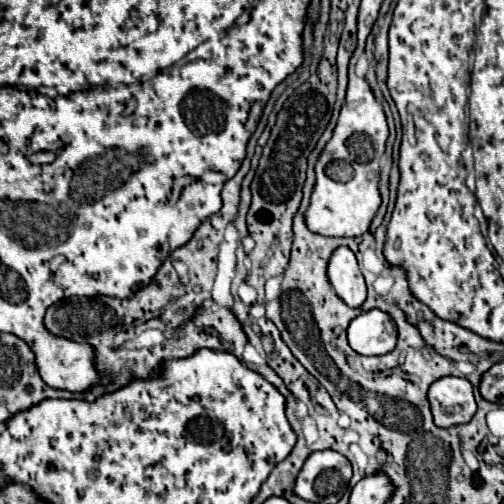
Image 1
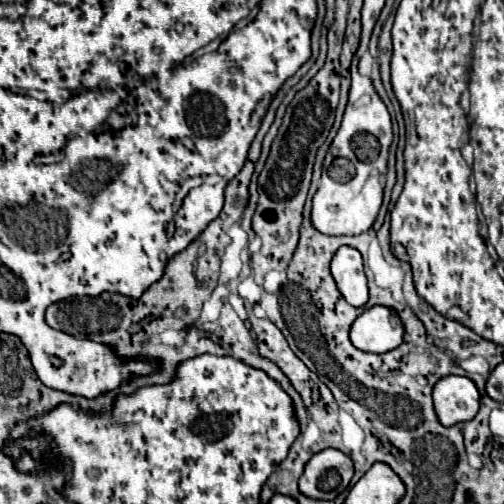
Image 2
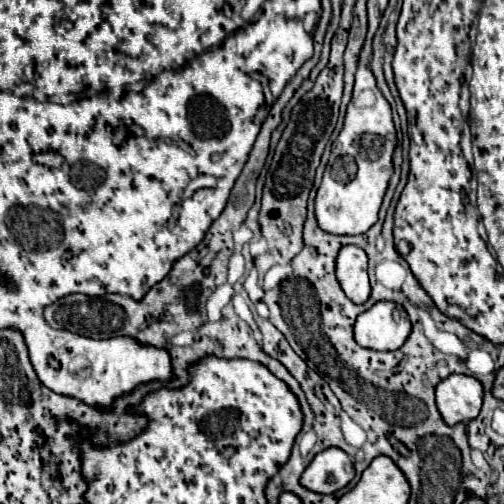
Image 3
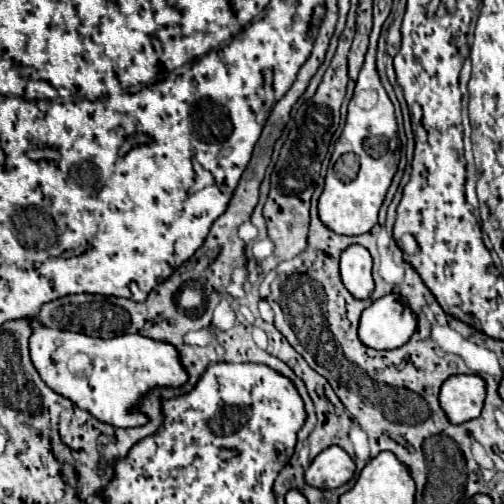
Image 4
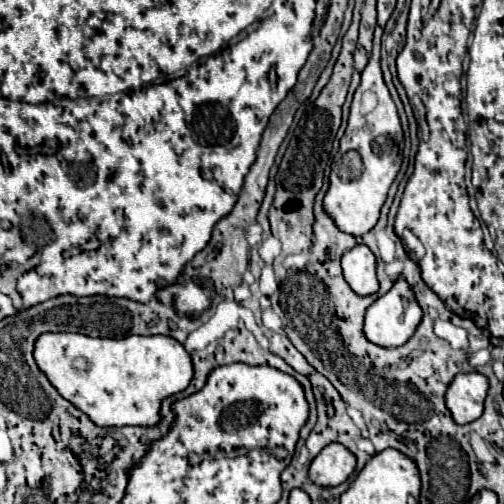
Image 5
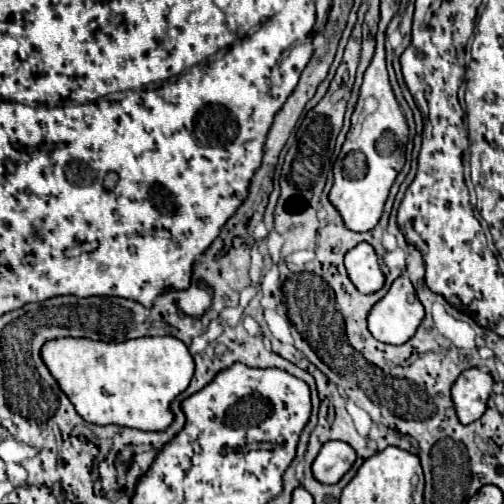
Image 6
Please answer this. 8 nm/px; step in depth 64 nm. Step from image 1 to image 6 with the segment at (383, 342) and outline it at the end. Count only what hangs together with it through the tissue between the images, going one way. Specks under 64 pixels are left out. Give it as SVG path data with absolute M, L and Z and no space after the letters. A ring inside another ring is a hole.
M406 276L390 286L388 294L378 300L368 314L370 334L384 344L404 344L410 340L424 318L424 308Z

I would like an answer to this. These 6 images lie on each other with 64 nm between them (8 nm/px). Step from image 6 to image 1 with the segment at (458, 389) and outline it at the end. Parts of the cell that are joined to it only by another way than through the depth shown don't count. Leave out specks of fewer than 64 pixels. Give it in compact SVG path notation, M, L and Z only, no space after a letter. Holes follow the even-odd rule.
M446 376L432 382L428 390L428 402L434 424L440 428L466 424L476 412L474 390L466 378Z

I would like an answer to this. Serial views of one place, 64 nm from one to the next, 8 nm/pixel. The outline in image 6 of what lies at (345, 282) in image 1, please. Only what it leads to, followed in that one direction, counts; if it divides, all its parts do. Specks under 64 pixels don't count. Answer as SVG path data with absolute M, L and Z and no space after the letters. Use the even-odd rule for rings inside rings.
M360 242L344 256L344 266L350 282L362 294L378 292L384 286L384 274L378 264L378 256L368 242Z

